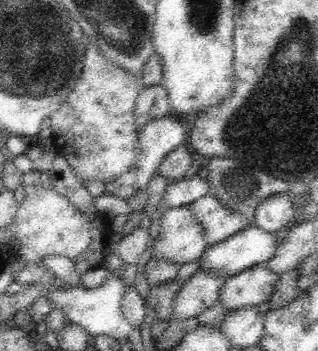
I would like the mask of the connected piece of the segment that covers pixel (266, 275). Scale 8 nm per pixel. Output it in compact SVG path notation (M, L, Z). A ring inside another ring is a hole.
M263 265L251 266L229 276L219 292L219 302L231 310L256 306L269 301L277 284L278 274Z

